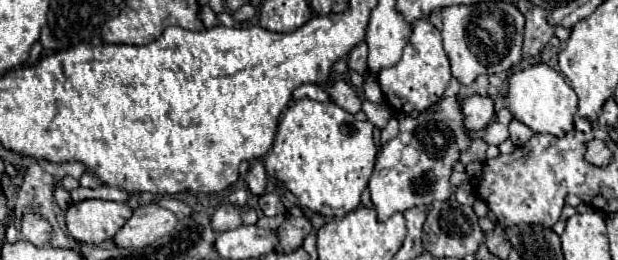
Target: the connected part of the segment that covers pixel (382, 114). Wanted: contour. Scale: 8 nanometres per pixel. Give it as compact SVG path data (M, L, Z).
M364 101L364 103L362 103L362 111L366 113L368 121L370 121L372 125L376 125L378 129L382 129L382 127L388 123L388 119L392 119L392 111L390 111L390 107L384 105L384 103Z

